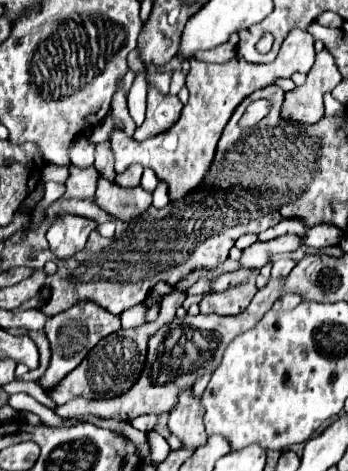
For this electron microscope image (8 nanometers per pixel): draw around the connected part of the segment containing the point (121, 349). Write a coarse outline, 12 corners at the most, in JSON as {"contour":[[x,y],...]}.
{"contour":[[174,290],[154,322],[118,330],[48,396],[116,398],[144,368],[148,338],[186,298]]}

